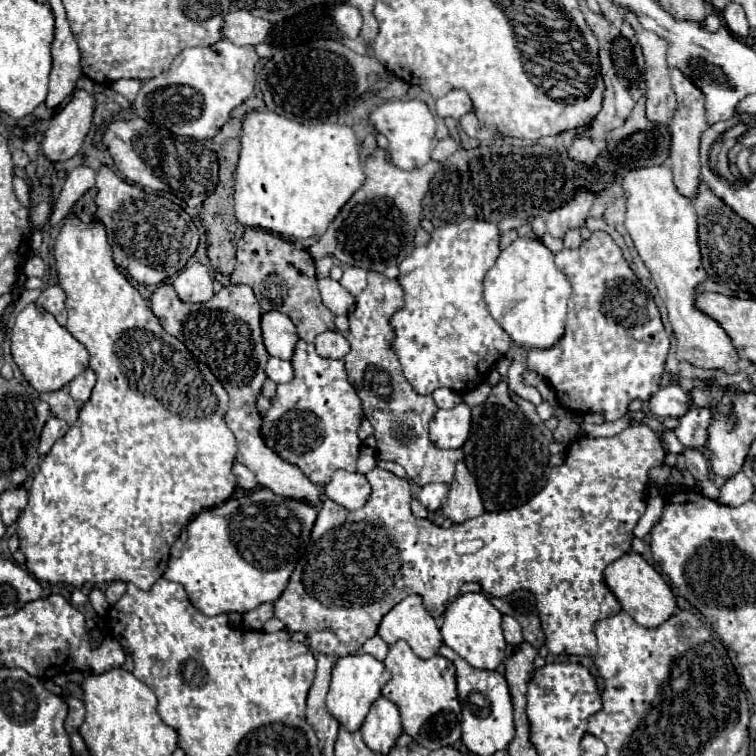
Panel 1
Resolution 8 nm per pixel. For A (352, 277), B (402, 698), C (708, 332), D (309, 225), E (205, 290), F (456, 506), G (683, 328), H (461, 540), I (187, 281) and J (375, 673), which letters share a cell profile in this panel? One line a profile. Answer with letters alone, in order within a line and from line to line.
A
B
C G
D
E I
F
H
J

